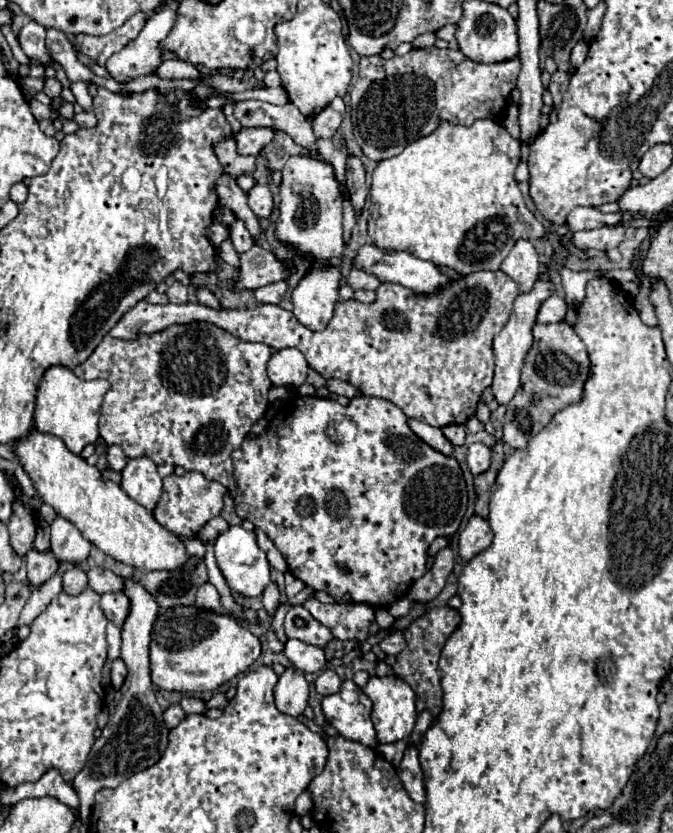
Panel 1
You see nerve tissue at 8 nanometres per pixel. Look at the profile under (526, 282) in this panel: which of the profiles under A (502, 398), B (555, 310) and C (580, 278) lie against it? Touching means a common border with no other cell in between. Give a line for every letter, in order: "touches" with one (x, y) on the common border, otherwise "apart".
A: touches (531, 288)
B: apart
C: apart

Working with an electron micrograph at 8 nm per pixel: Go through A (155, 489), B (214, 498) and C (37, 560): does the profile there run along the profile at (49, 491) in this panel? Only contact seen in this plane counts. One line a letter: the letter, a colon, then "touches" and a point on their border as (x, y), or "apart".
A: touches (133, 499)
B: touches (165, 527)
C: apart

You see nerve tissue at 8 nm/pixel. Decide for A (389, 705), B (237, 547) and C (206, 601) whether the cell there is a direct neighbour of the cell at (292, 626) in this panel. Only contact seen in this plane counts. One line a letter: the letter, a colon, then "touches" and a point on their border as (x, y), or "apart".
A: apart
B: apart
C: apart

